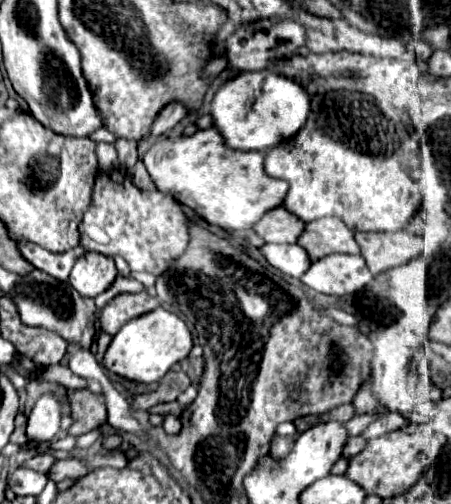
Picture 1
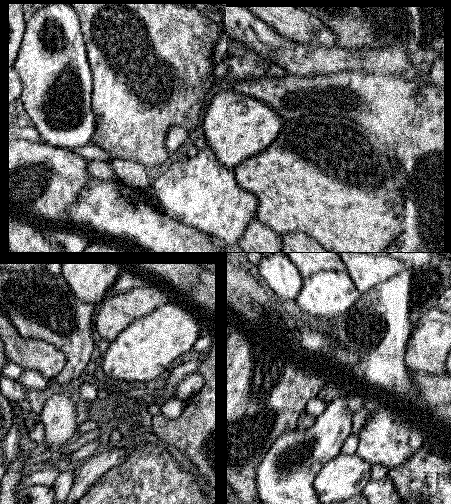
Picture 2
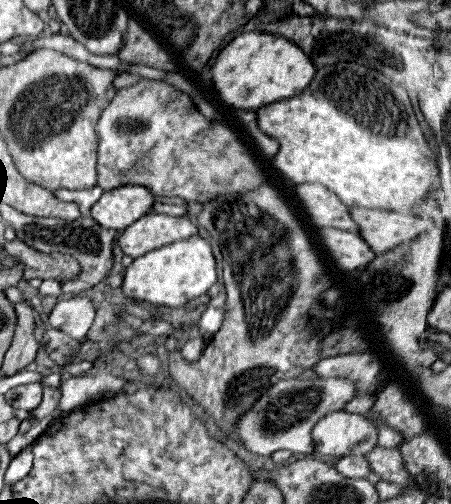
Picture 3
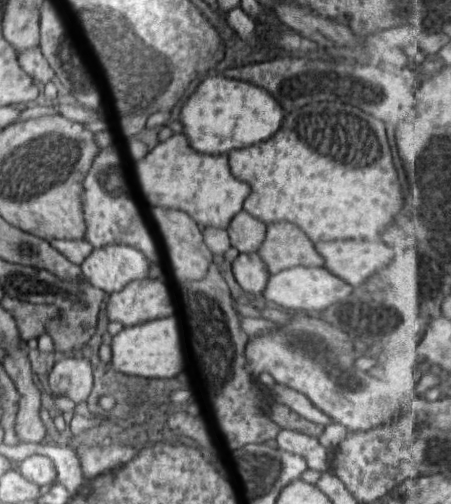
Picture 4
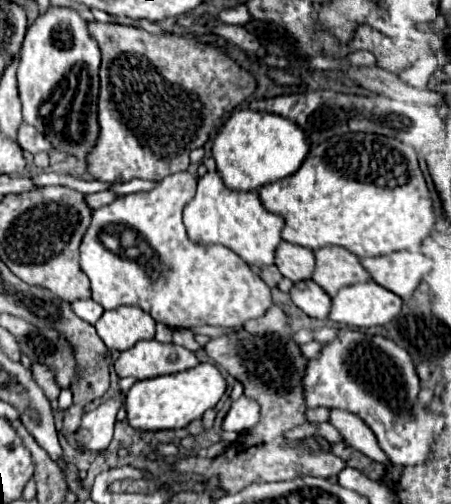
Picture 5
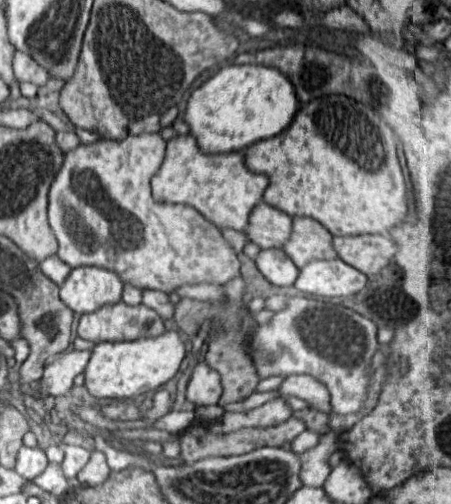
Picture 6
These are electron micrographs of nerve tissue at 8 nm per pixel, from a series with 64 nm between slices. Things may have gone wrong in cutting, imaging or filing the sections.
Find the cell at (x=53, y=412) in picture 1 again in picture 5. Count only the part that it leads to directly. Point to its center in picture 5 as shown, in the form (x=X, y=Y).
(x=97, y=429)

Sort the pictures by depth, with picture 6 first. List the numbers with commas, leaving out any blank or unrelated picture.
6, 5, 4, 3, 2, 1

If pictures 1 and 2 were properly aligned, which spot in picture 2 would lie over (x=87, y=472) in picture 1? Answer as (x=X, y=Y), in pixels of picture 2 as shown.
(x=94, y=476)

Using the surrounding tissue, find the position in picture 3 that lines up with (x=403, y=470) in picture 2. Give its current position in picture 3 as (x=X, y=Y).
(x=417, y=445)

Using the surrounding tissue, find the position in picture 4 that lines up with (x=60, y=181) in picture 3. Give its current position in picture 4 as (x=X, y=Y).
(x=51, y=228)

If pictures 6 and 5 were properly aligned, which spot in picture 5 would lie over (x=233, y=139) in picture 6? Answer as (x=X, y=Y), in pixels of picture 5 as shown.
(x=247, y=181)

